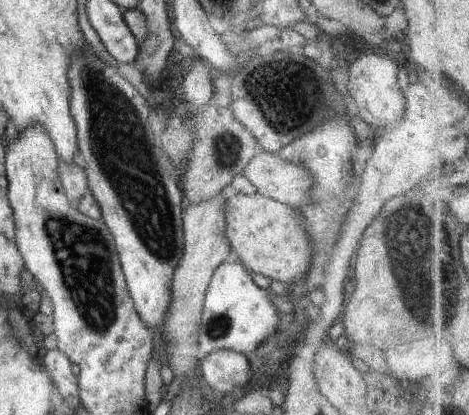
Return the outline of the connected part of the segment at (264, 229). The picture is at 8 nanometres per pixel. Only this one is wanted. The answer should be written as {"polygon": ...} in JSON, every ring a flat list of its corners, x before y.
{"polygon":[[235,192,227,194,224,203,226,217,226,239,230,243,233,258,246,265,250,273,280,281,286,286,294,285,306,279,308,267,312,261,310,235,298,225,298,215,294,207,279,203,274,199,259,195,243,195]]}

